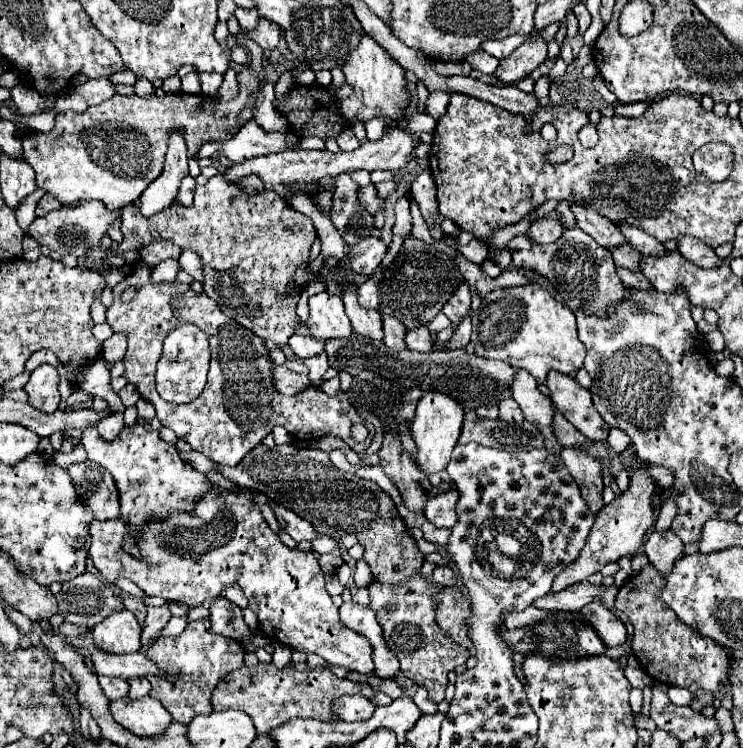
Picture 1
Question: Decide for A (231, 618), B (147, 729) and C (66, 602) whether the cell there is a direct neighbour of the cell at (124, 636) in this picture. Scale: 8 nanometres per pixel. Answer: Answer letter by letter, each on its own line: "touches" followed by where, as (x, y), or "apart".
A: apart
B: apart
C: touches (107, 616)

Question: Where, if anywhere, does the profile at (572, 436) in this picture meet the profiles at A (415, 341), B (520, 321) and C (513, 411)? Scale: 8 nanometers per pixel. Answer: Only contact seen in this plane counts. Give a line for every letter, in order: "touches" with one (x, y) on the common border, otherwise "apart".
A: apart
B: apart
C: apart

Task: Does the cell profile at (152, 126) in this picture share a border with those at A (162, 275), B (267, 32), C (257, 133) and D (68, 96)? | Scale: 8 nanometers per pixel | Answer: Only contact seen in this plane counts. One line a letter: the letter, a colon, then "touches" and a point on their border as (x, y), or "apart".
A: apart
B: touches (256, 42)
C: touches (219, 140)
D: touches (88, 107)

